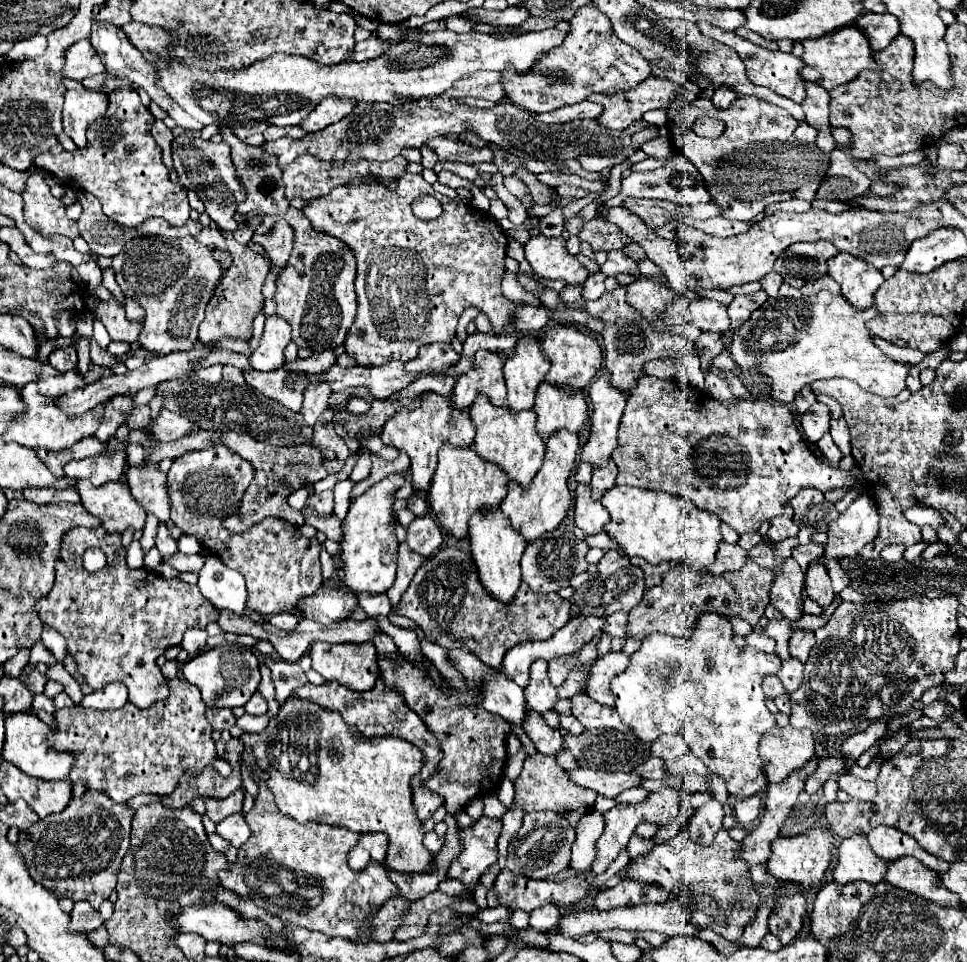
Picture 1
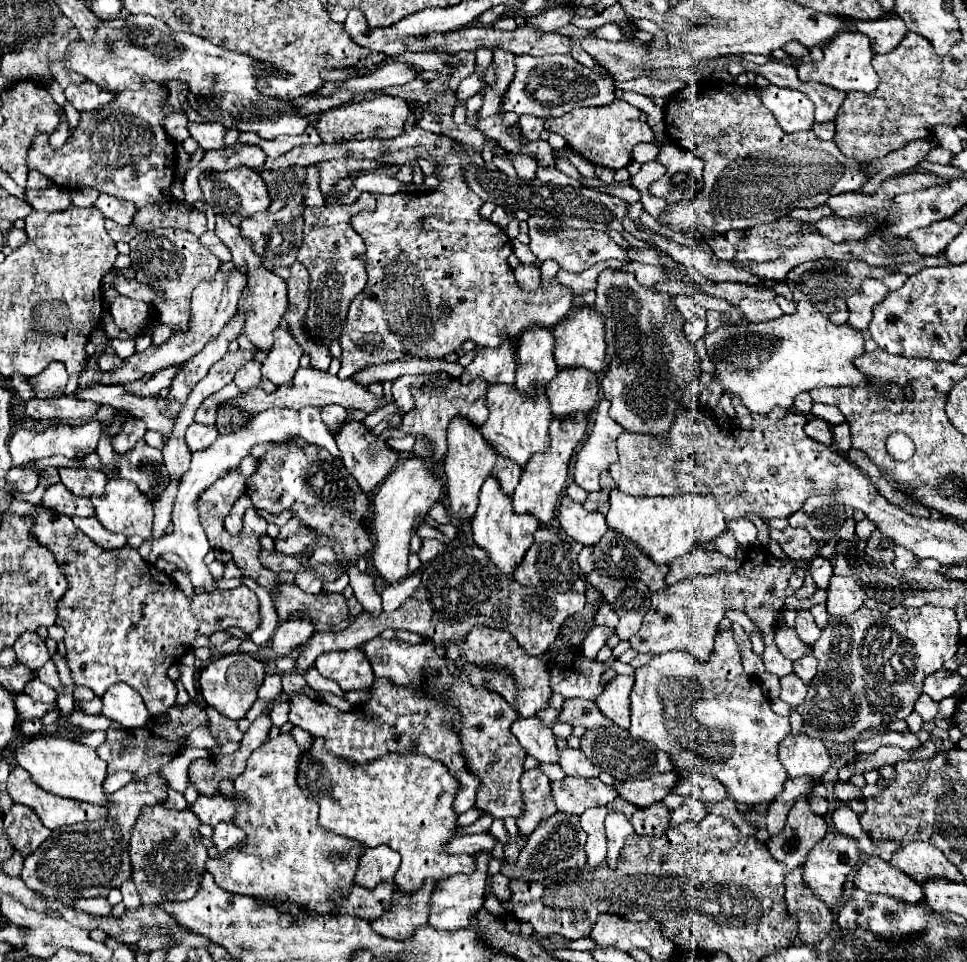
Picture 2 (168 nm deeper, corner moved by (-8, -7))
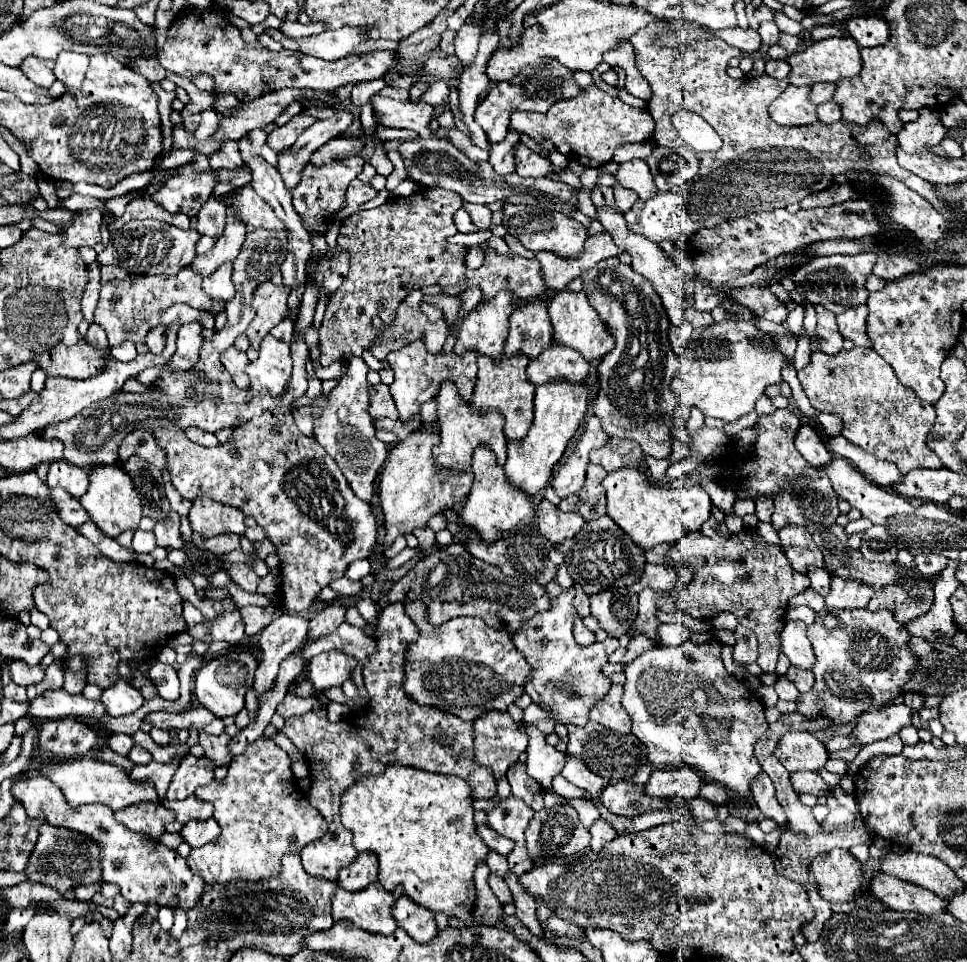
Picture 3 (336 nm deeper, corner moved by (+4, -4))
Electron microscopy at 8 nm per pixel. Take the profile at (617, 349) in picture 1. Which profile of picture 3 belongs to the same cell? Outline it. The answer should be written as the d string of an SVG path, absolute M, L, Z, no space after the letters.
M610 257L586 269L580 275L590 305L608 325L616 347L602 359L600 393L594 399L594 415L602 419L602 429L608 437L634 439L642 451L654 459L666 459L672 453L672 421L676 397L670 381L678 369L678 357L668 341L668 315L650 281L622 265L618 257Z

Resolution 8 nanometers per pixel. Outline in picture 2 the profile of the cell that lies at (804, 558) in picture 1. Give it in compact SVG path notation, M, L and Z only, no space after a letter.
M816 556L812 558L810 562L810 574L814 578L814 582L818 584L818 588L828 588L830 584L830 576L832 576L832 566L830 566L830 560L822 558L822 556Z

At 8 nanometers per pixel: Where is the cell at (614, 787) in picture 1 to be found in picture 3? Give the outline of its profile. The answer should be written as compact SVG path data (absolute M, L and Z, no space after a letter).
M656 769L646 783L646 793L650 797L680 797L690 801L700 795L702 783L704 779L694 769Z

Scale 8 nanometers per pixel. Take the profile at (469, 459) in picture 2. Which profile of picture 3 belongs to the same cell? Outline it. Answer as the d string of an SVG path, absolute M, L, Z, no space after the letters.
M444 381L440 385L440 391L436 395L438 403L438 423L440 423L440 445L434 449L434 459L440 467L464 471L472 463L472 453L478 445L488 445L496 457L498 463L504 465L506 461L506 437L504 437L504 417L500 413L476 413L476 409L470 407L470 403L462 401L456 385L452 381Z

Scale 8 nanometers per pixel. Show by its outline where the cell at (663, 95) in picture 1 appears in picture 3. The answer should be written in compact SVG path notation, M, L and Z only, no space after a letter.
M590 85L580 93L580 97L564 99L548 113L528 113L528 111L516 111L512 113L512 129L524 131L536 141L550 139L556 149L568 157L568 161L578 161L584 167L600 167L608 163L614 155L614 149L622 143L640 143L650 141L654 133L654 121L652 115L646 109L636 109L630 105L624 105L618 97L608 95L598 85Z

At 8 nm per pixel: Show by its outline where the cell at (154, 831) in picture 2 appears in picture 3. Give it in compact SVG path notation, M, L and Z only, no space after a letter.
M144 801L116 811L116 821L124 823L136 833L148 833L154 841L158 841L158 837L164 833L164 823L174 821L174 815L160 803Z

